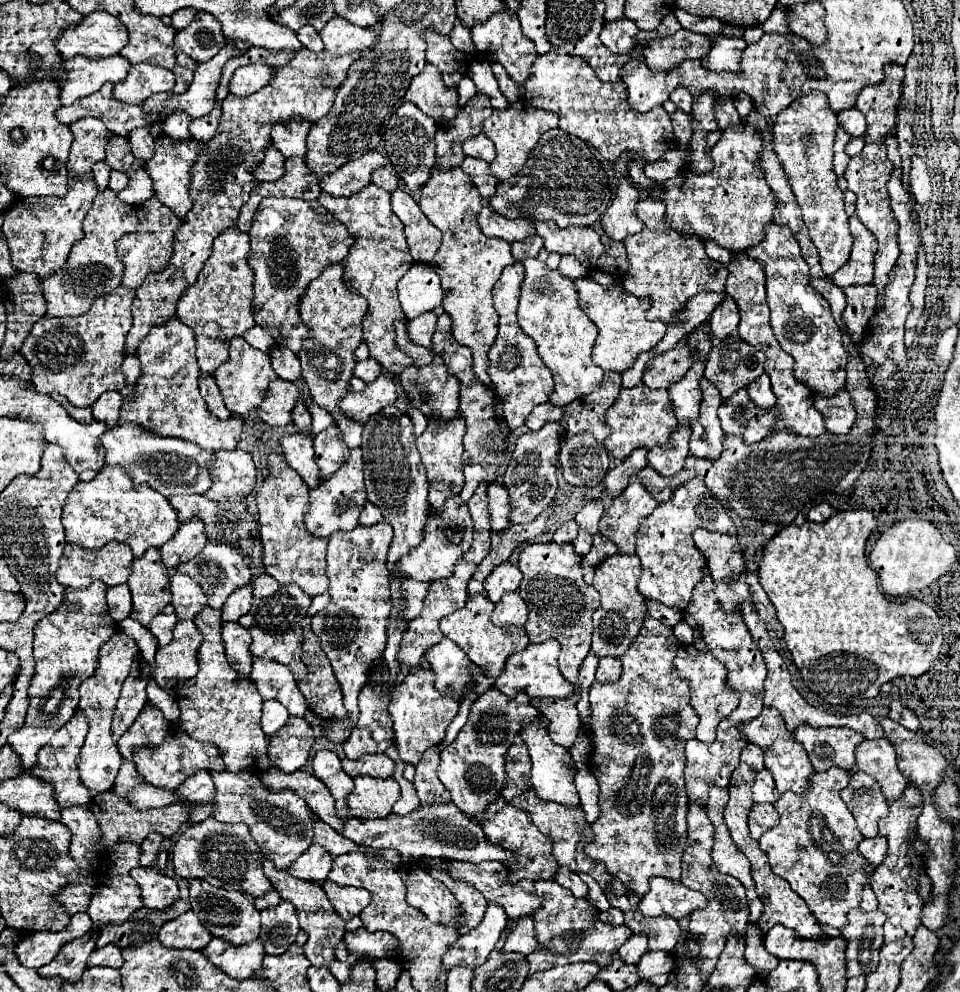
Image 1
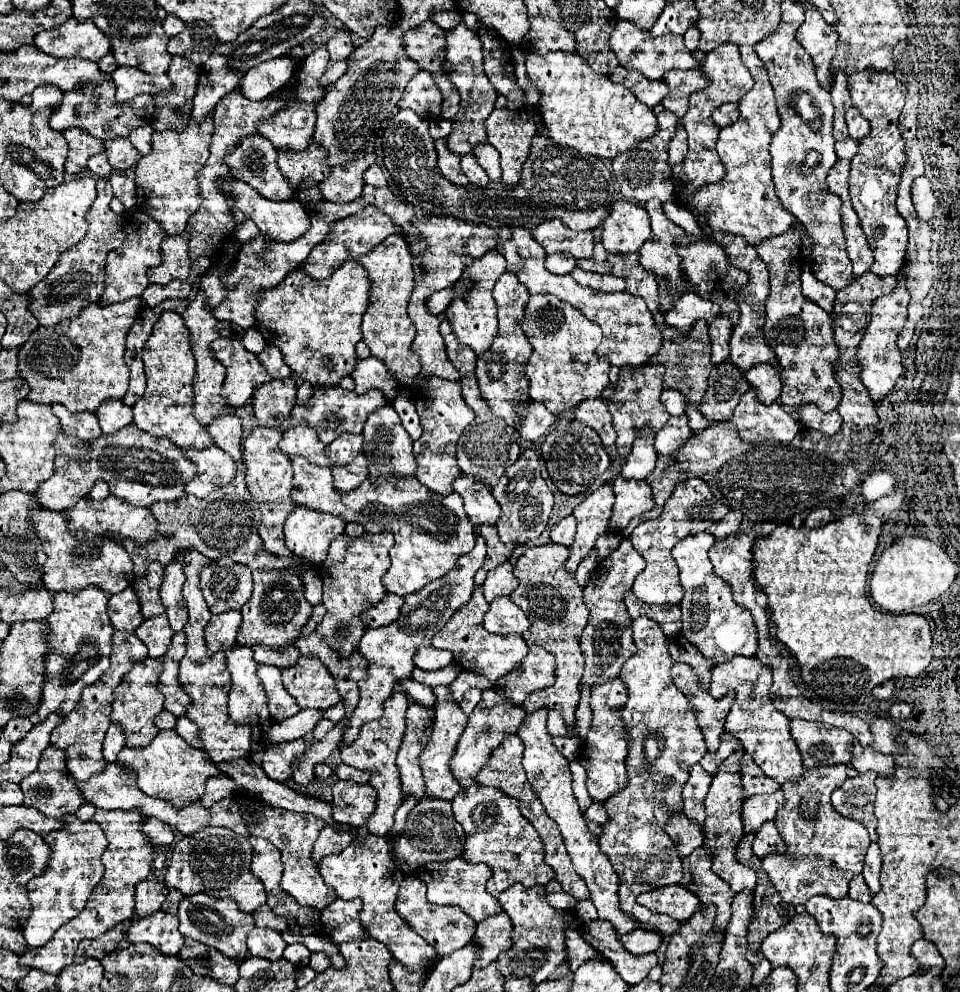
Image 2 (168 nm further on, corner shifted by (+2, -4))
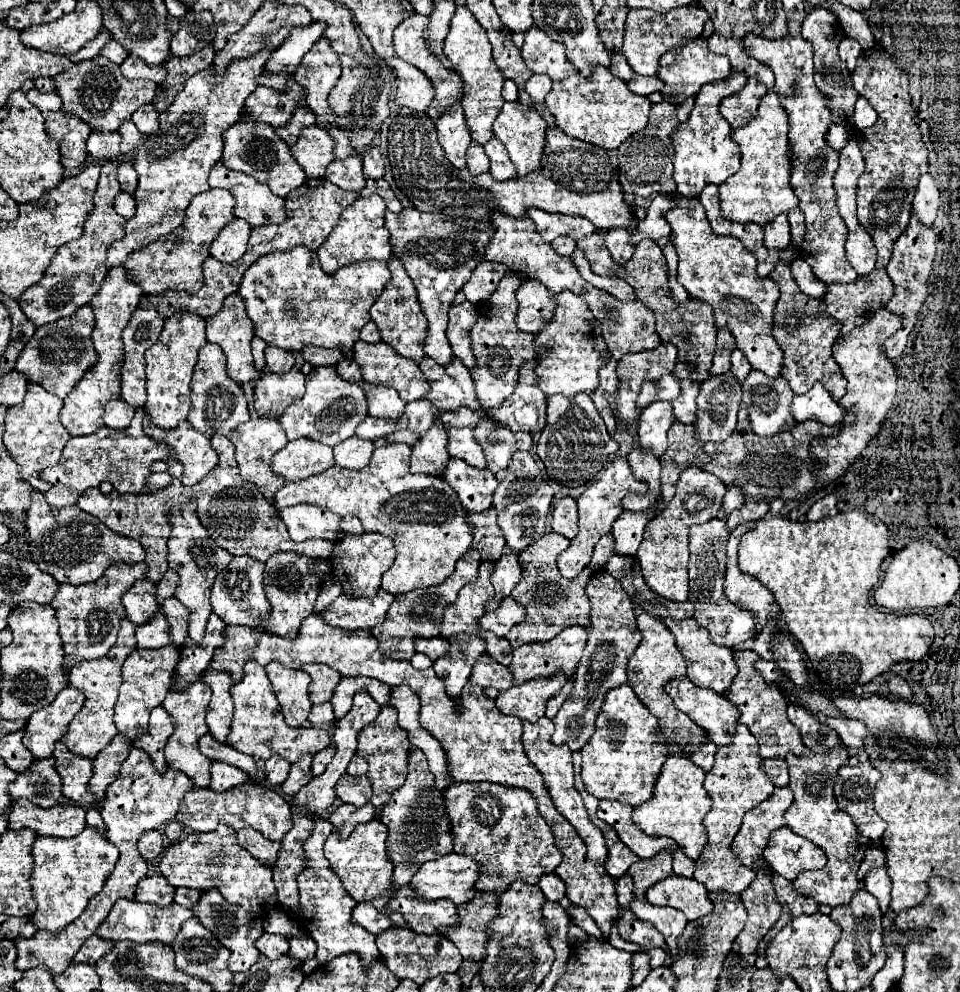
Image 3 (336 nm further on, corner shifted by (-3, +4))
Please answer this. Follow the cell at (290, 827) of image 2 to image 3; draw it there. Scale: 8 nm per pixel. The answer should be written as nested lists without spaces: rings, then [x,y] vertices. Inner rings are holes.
[[[314,820],[314,832],[304,844],[304,854],[306,854],[306,870],[298,876],[298,886],[300,886],[300,904],[304,910],[304,930],[308,932],[310,938],[318,944],[316,950],[316,960],[320,964],[326,964],[334,960],[336,956],[342,954],[356,954],[362,962],[362,966],[368,970],[370,964],[374,964],[380,954],[374,944],[374,934],[364,930],[362,926],[352,922],[352,910],[356,906],[356,900],[346,894],[340,878],[330,870],[330,864],[326,856],[322,854],[322,846],[332,832],[332,826],[328,820]]]

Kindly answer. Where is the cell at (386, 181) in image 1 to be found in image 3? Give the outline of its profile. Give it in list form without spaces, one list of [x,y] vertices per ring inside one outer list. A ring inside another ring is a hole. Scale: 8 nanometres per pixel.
[[[366,148],[362,154],[362,166],[366,178],[382,178],[384,176],[384,160],[378,148]]]

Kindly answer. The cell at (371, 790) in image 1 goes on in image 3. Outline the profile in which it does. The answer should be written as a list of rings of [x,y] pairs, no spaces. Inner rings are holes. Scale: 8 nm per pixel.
[[[344,774],[338,780],[338,784],[336,784],[336,796],[338,796],[340,802],[362,806],[362,804],[366,804],[370,800],[372,786],[370,786],[370,782],[368,782],[366,776],[354,778],[354,776]]]

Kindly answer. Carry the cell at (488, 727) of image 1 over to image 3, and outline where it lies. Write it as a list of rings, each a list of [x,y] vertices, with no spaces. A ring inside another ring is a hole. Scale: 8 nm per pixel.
[[[558,674],[554,678],[530,680],[522,686],[514,686],[512,690],[500,692],[496,698],[496,708],[502,714],[536,722],[538,718],[544,716],[548,700],[554,698],[566,682],[568,682],[568,676],[564,674]]]

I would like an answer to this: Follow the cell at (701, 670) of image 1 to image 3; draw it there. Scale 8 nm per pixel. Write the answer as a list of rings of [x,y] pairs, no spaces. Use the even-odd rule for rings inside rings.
[[[672,680],[672,682],[666,684],[666,692],[674,700],[674,704],[676,704],[676,708],[680,712],[688,714],[698,726],[702,726],[710,734],[710,738],[712,738],[712,742],[716,746],[726,746],[732,740],[736,724],[738,724],[738,718],[740,718],[740,712],[728,698],[716,694],[714,690],[700,688],[700,686],[692,684],[690,680]]]

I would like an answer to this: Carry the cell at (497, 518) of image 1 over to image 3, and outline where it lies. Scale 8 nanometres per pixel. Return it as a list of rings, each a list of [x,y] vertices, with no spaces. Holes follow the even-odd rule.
[[[452,458],[446,464],[446,470],[442,470],[440,478],[450,484],[466,510],[476,512],[492,506],[492,494],[498,486],[498,480],[490,470],[476,470],[466,462]]]

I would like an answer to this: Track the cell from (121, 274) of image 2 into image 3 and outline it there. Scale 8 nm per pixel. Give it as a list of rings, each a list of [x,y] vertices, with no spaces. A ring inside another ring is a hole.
[[[116,266],[106,274],[98,294],[94,294],[94,298],[90,300],[90,308],[96,314],[92,340],[94,340],[94,350],[98,354],[98,362],[82,376],[82,380],[74,386],[70,396],[66,396],[64,406],[60,410],[60,420],[70,436],[86,436],[96,432],[100,426],[104,426],[102,414],[104,414],[106,402],[122,398],[122,392],[120,392],[120,366],[124,360],[122,330],[126,328],[140,298],[142,298],[142,290],[134,282],[126,280],[126,272],[122,266]]]

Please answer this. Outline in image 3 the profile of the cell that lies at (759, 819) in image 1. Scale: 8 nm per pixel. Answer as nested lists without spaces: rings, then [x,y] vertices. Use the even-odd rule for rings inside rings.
[[[786,826],[772,834],[772,840],[764,850],[764,860],[786,880],[794,880],[802,870],[818,870],[820,866],[826,866],[826,854],[810,840],[790,832]]]

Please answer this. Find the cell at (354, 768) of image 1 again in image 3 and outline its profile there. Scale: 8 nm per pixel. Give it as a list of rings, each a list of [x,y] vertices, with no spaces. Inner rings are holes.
[[[356,754],[356,756],[352,758],[346,774],[350,774],[350,776],[366,776],[366,772],[368,772],[368,764]]]

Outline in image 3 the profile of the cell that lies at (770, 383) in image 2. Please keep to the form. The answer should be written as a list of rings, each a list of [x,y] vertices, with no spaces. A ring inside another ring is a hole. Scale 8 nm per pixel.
[[[664,192],[662,196],[676,200],[676,206],[664,212],[664,220],[672,228],[678,252],[678,282],[686,288],[690,298],[712,306],[716,328],[728,328],[732,332],[736,348],[748,358],[754,370],[760,370],[770,378],[778,378],[782,370],[782,350],[772,336],[774,306],[780,298],[778,286],[772,278],[758,278],[758,262],[740,240],[732,236],[716,236],[712,232],[698,198],[686,198],[670,192]],[[692,246],[696,248],[692,250]]]

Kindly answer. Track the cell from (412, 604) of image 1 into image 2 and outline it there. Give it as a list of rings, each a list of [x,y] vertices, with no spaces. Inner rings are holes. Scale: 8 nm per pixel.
[[[387,594],[385,600],[381,600],[377,606],[373,606],[373,610],[369,608],[365,614],[361,614],[361,618],[365,620],[365,624],[369,628],[389,626],[391,622],[395,622],[399,618],[403,604],[405,604],[405,598],[401,598],[397,594]]]

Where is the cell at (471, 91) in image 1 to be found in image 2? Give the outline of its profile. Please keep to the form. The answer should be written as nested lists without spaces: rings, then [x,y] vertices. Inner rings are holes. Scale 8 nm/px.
[[[447,119],[432,120],[429,124],[429,132],[434,140],[444,139],[452,131],[452,122]]]

